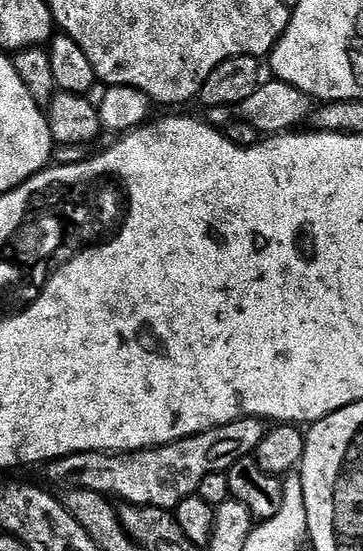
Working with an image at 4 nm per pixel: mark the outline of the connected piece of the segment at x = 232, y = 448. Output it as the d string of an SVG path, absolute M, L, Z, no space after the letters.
M237 419L228 425L220 425L216 429L202 431L198 435L169 443L163 447L153 447L143 451L123 451L121 453L85 451L68 457L51 459L49 463L41 468L41 471L43 477L51 483L51 485L49 484L51 488L62 487L63 492L88 489L132 507L152 506L158 507L160 510L170 511L178 507L180 501L184 501L189 495L195 494L200 481L204 481L204 477L208 477L217 471L225 472L238 459L253 456L267 430L267 424L261 419Z

